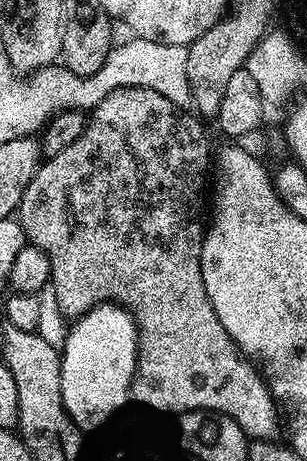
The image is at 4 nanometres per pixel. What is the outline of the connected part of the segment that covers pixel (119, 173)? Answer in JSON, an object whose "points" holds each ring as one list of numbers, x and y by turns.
{"points":[[119,88,114,90,109,96,100,96,97,99,96,109,93,110,92,116,87,117,84,125,84,132,78,138,74,138,74,142,70,142,70,146,66,146,62,150,58,150,58,154,47,157,37,168,34,178,26,186,26,190,20,199,20,206,18,209,18,219,22,230,24,231,24,239,27,243,32,244,38,250,42,250,50,258,50,270,52,271,52,278,50,281,51,295,56,299,56,307,59,309,61,315,65,318,79,318,84,313,89,312,97,304,106,304,115,302,128,309,132,313,136,321,136,330,138,333,138,355,136,357,136,374,132,377,132,390,130,393,131,399,136,400,140,404,145,404,148,408,153,408,153,413,156,414,179,414,182,412,220,412,224,416,228,416,234,422,238,422,238,426,244,432,245,436,252,440,271,440,277,435,276,431,281,431,282,428,282,412,278,407,275,398,272,397,272,391,269,390,267,382,260,374,260,369,256,367,255,363,249,357,245,356,234,338,230,338,230,334,226,334,226,326,222,326,222,322,218,322,218,314,214,314,214,306,210,306,210,298,206,294,206,282,202,282,202,266,200,259,202,258,202,242,204,241,204,234,206,231,206,196,204,200,204,175,208,172,208,136,204,133,204,128,199,124,201,121,197,119,191,111,185,110,177,106,174,102,170,102,170,98,166,98,162,94,158,94,158,90,150,90,149,88]]}

